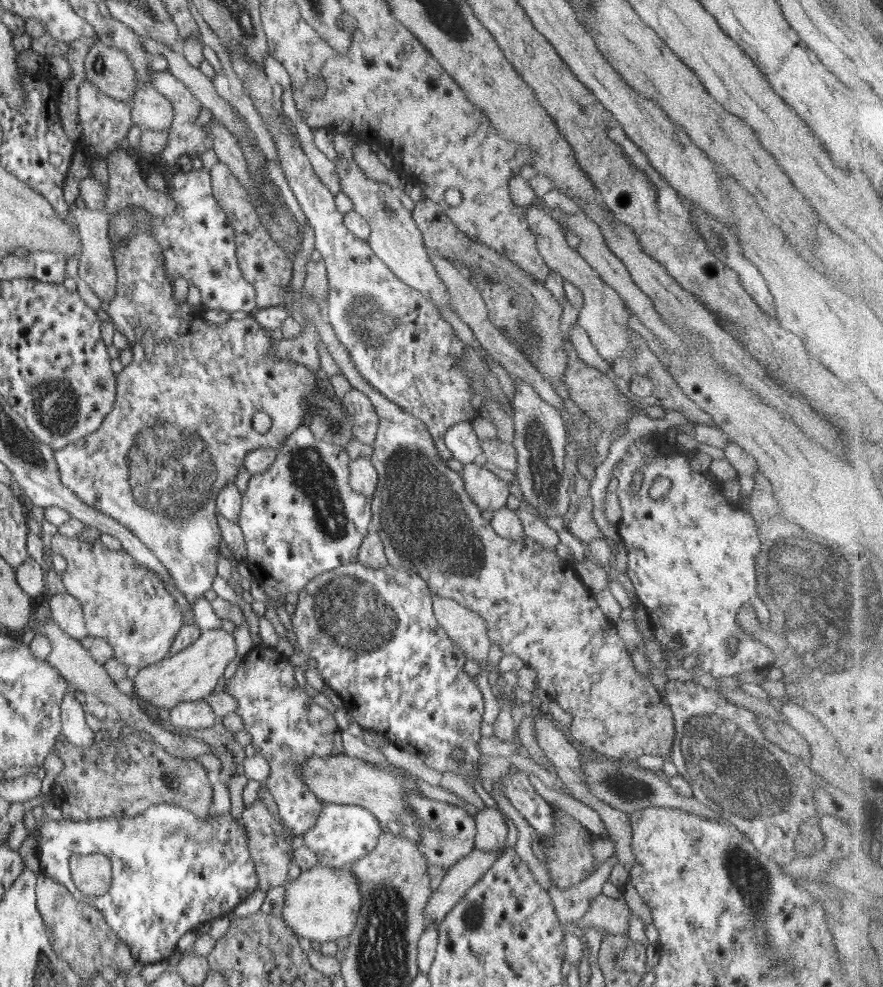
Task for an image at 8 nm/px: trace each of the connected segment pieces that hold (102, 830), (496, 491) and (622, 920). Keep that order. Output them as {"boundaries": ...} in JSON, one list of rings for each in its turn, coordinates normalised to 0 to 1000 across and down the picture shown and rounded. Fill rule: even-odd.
{"boundaries":[[[[190,814],[173,815],[168,821],[161,823],[160,826],[154,826],[147,829],[122,829],[122,830],[100,830],[96,832],[78,832],[72,829],[70,831],[60,831],[52,828],[48,829],[45,836],[42,836],[41,840],[35,843],[37,845],[45,839],[45,848],[43,848],[42,857],[40,857],[41,864],[43,864],[45,872],[45,886],[63,892],[66,896],[70,896],[79,906],[86,907],[92,913],[102,915],[109,919],[111,924],[116,926],[116,930],[120,932],[123,940],[129,942],[131,946],[147,959],[148,966],[154,974],[166,976],[177,976],[189,973],[190,970],[197,967],[197,963],[200,960],[200,954],[210,947],[210,945],[227,940],[232,935],[243,933],[245,930],[250,930],[253,927],[265,923],[267,918],[272,916],[276,911],[281,910],[290,903],[290,881],[288,881],[288,873],[285,867],[281,863],[282,849],[277,835],[270,830],[266,830],[262,822],[255,826],[245,826],[240,821],[233,830],[224,830],[215,821],[211,819],[194,817]],[[116,864],[125,871],[126,874],[126,896],[122,904],[113,909],[93,908],[88,905],[87,900],[82,894],[82,888],[77,879],[77,871],[84,865],[104,865]]],[[[542,468],[527,470],[522,483],[528,498],[545,519],[559,519],[573,514],[576,492],[565,482],[545,472]]],[[[680,906],[672,914],[663,929],[670,938],[684,943],[686,946],[711,946],[711,935],[716,933],[717,927],[709,916],[708,910],[689,910]]]]}

